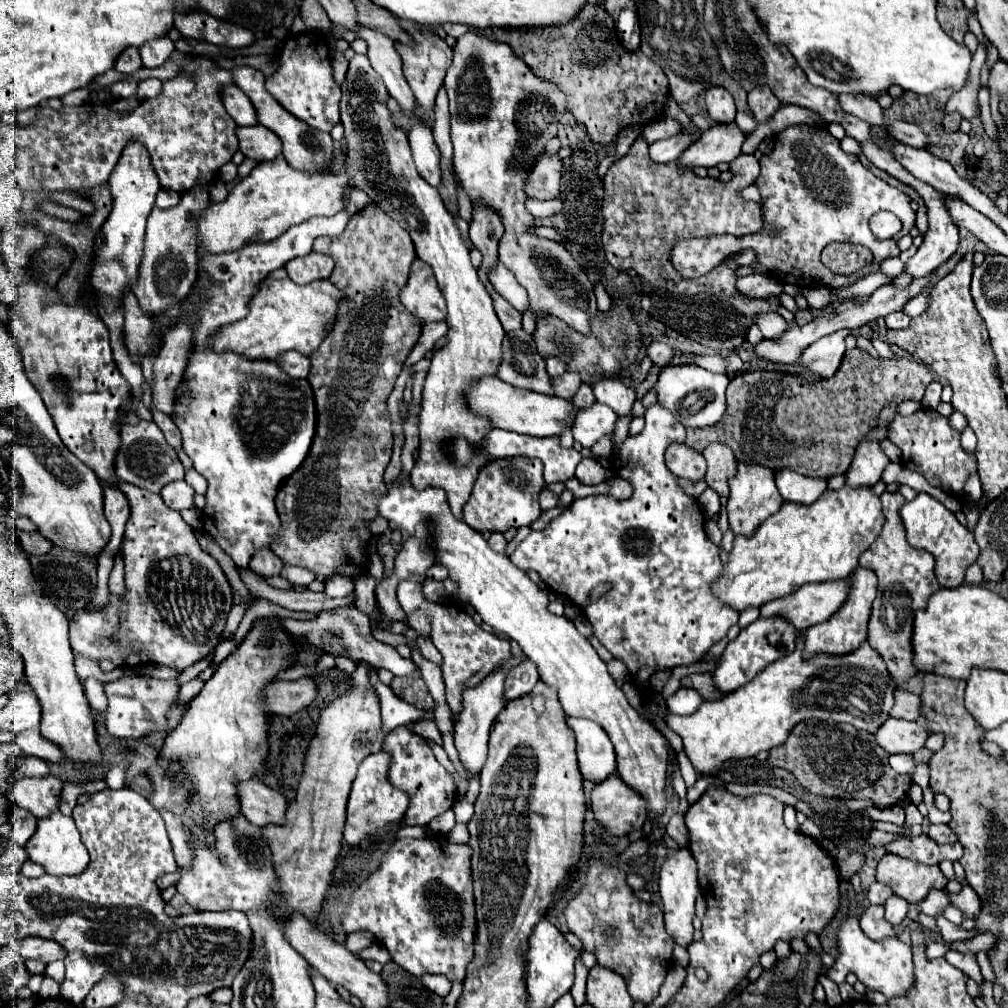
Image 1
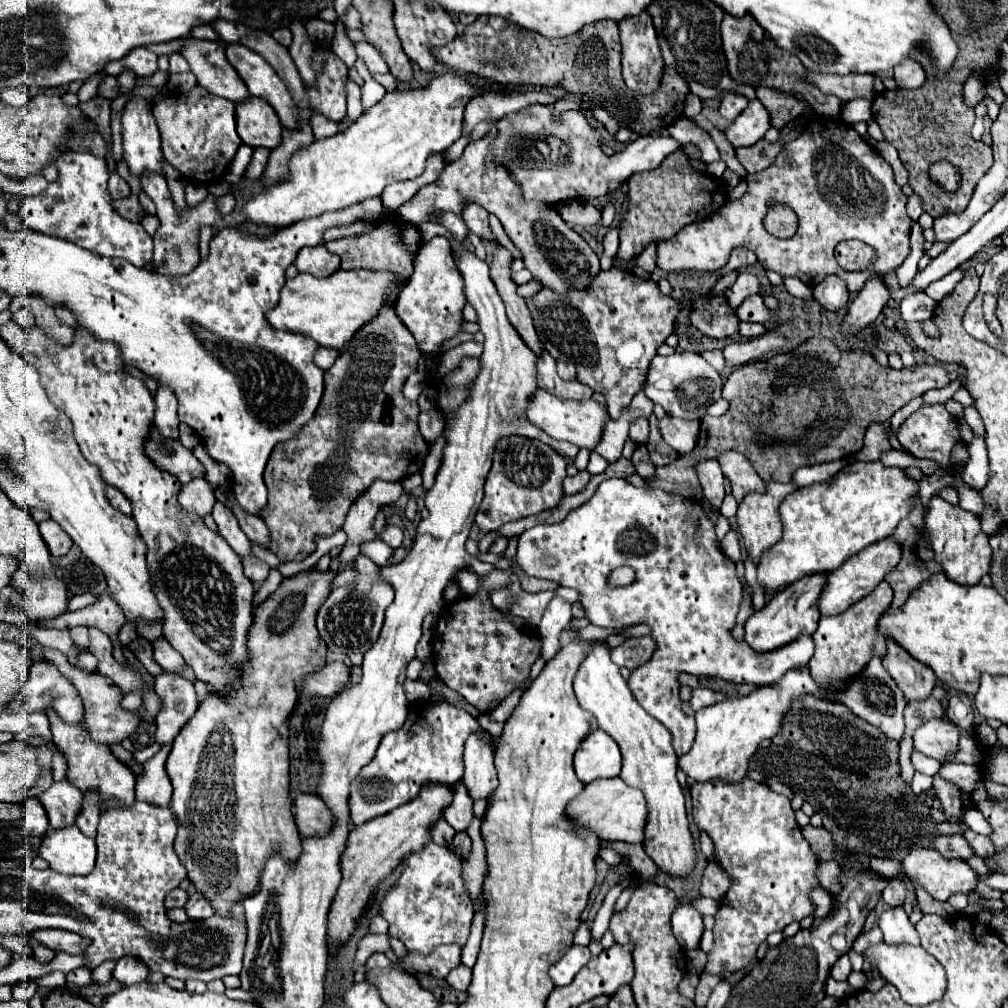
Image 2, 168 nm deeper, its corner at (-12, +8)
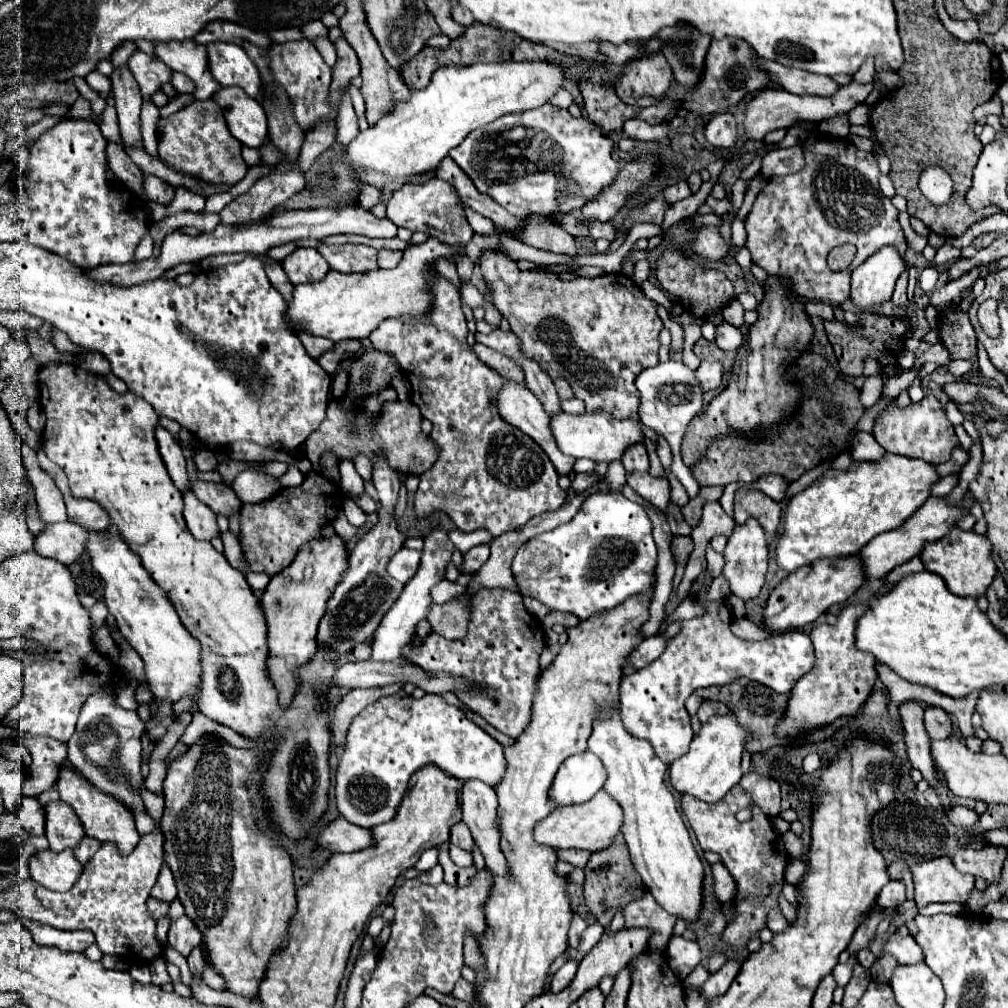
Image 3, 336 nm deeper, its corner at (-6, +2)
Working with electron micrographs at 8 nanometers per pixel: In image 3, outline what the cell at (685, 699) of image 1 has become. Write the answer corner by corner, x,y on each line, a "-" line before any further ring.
706,700
706,702
700,706
700,710
698,710
698,718
700,718
700,722
702,722
702,724
704,724
704,722
708,722
712,716
718,716
718,714
730,714
728,706
726,706
726,704
722,704
722,702

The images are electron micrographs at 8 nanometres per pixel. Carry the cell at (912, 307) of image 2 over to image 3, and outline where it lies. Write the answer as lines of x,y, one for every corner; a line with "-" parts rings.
902,272
898,282
896,282
896,288
894,288
894,296
892,300
902,306
906,310
906,304
908,304
908,298
906,298
906,286
908,286
908,272

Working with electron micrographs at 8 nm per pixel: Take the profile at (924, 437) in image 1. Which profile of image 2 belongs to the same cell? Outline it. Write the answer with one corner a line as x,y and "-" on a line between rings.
934,404
934,406
922,406
920,410
916,410
914,414
910,414
910,418
900,426
898,430
898,440
900,444
912,452
916,458
928,458
934,460
940,468
950,470
964,466
970,460
968,454
968,446
962,442
960,432
958,432
958,420
956,416
952,416
944,404

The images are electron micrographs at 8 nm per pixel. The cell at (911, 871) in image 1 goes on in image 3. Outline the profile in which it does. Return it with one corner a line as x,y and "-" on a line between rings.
948,856
918,862
912,866
912,874
914,902
918,908
932,902
966,904
974,888
974,876
958,872

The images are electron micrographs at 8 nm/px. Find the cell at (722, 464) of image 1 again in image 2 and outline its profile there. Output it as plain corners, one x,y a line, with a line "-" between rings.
728,450
720,454
720,466
724,476
732,484
732,496
740,502
748,492
760,492
764,490
764,480
756,474
748,458
736,450

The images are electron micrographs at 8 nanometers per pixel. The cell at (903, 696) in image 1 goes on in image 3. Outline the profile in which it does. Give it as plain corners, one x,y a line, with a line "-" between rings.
928,706
924,710
924,726
932,740
944,740
952,736
952,718
942,708

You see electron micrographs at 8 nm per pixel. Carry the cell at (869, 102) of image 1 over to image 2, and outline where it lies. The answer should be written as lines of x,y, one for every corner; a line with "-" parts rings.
808,72
808,80
816,84
824,94
834,94
840,100
868,100
872,102
874,92
874,76
872,74
852,74
848,78
836,78
836,74
812,74

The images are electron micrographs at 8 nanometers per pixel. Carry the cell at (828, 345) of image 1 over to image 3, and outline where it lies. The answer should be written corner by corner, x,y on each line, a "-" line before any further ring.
880,248
852,272
852,302
862,310
874,310
872,306
892,298
894,284
904,270
904,256
896,248

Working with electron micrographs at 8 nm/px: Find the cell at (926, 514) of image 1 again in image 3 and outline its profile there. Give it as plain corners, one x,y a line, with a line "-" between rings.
958,526
950,530
946,538
940,538
936,542
926,544
924,552
920,554
920,560
926,570
938,574
944,578
948,590
956,596
970,596
970,598
980,598
986,596
986,590
994,582
998,568
992,558
992,544
986,540
986,536
978,536
974,532
964,532

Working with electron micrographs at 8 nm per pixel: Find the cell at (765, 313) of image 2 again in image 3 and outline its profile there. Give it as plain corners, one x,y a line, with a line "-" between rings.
736,298
722,310
722,316
732,326
742,326
744,324
744,318
742,318
744,316
744,310
742,310
742,304

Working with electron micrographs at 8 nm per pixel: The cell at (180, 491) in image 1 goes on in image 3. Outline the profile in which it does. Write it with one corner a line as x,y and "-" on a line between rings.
190,492
184,494
184,518
186,518
188,530
196,540
210,542
212,538
220,536
216,514
210,512
210,508
206,508
206,504
202,504
200,500
194,500

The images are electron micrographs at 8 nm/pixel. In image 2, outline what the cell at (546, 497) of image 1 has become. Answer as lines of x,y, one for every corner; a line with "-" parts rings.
584,470
584,472
578,472
576,476
568,476
564,480
564,494
576,494
576,492
582,492
586,488
590,480
590,474

